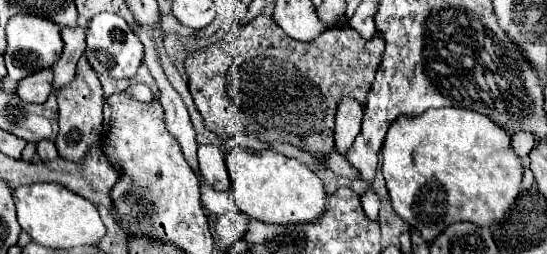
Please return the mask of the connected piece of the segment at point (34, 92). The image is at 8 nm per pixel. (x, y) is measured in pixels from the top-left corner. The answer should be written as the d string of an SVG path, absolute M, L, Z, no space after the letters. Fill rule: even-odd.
M44 68L44 70L38 70L38 74L30 74L22 82L18 82L16 92L22 100L40 104L40 102L46 102L48 94L52 92L52 80L54 80L52 68Z

